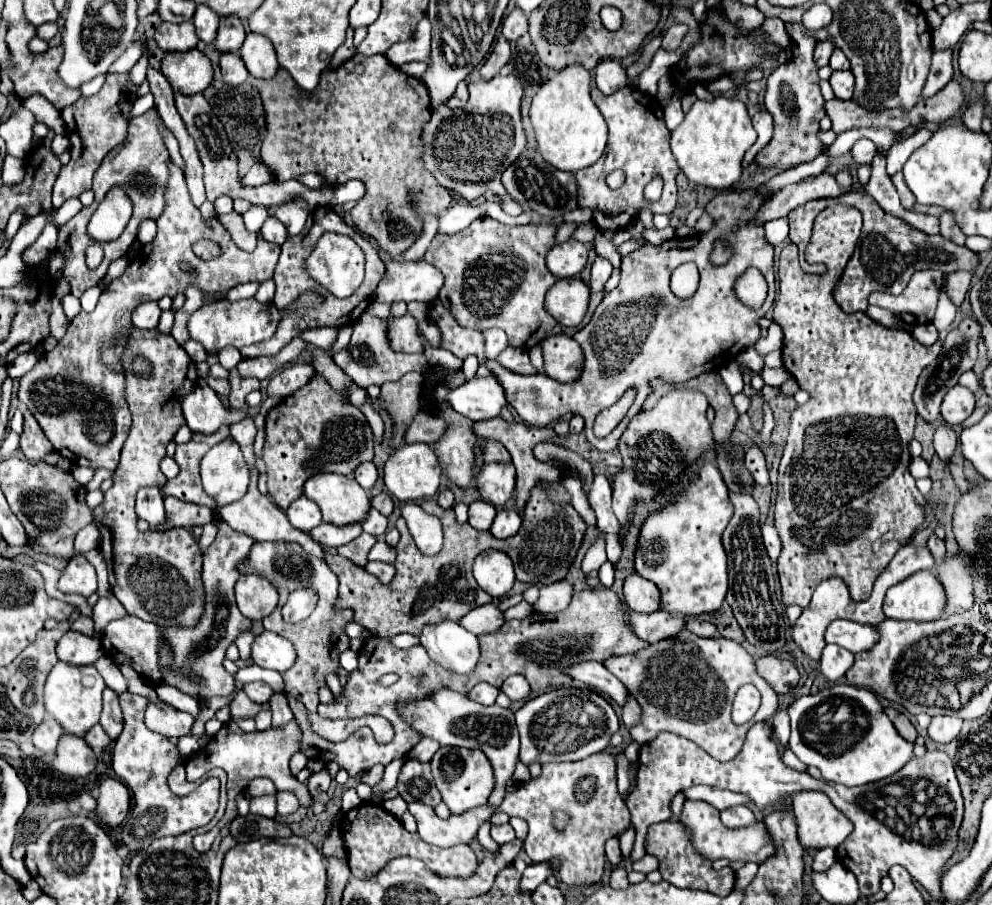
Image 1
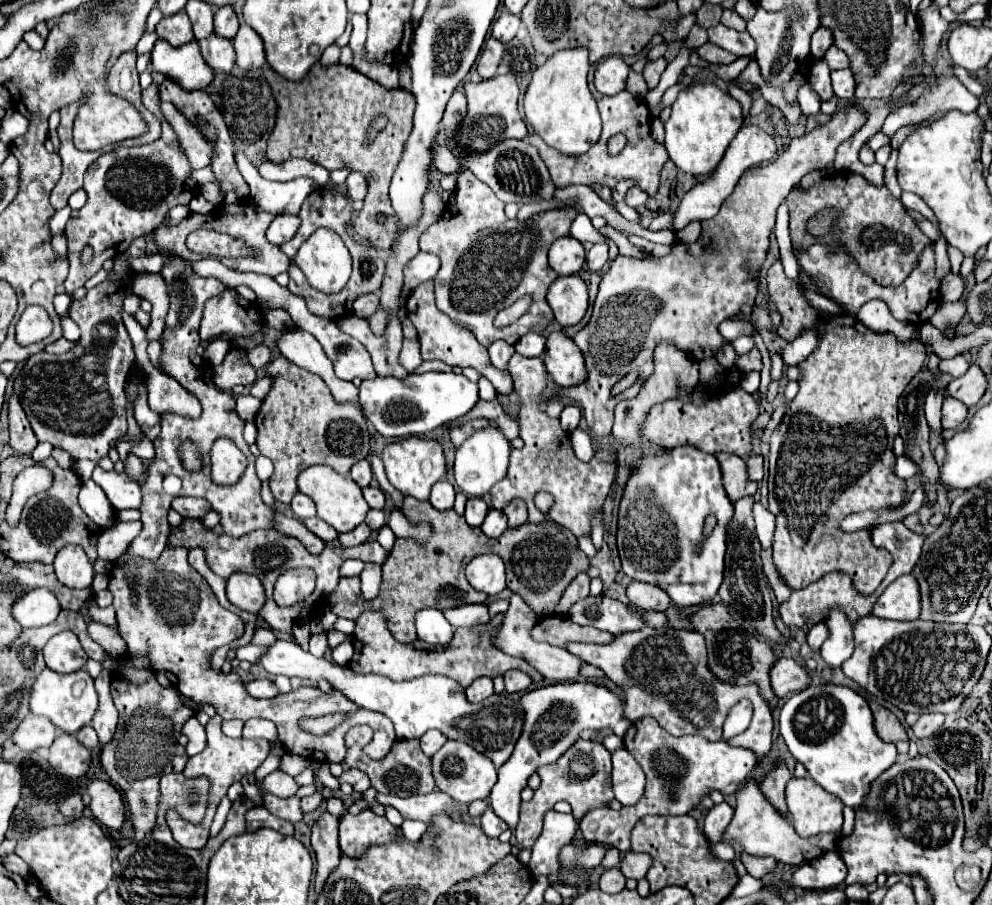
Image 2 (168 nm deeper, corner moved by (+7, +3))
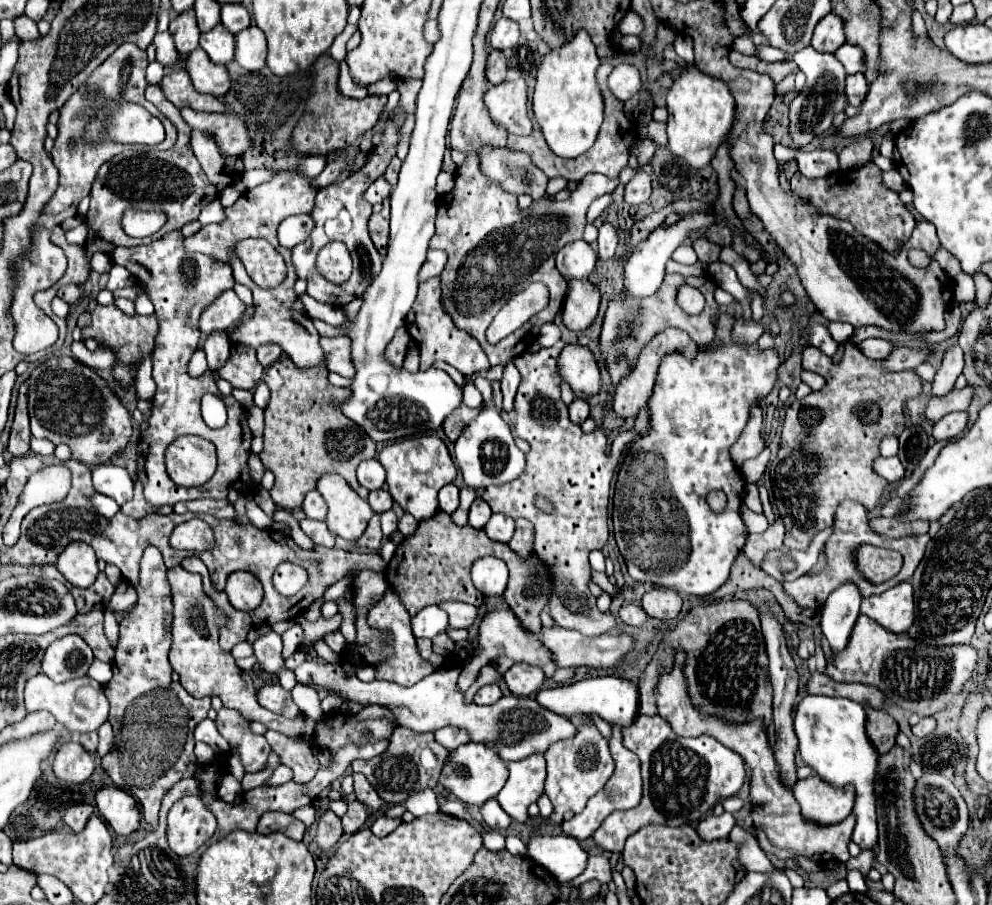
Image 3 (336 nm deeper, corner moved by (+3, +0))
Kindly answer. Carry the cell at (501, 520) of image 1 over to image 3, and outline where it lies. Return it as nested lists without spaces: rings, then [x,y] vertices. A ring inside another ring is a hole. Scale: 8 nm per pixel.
[[[492,514],[492,518],[484,526],[484,532],[488,534],[490,540],[510,542],[510,538],[514,534],[514,520],[508,516],[502,516],[502,514]]]

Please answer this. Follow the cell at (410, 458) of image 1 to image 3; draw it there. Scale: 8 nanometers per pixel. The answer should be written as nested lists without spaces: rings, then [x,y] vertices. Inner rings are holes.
[[[420,436],[420,438],[388,444],[378,454],[378,460],[386,470],[386,484],[392,498],[416,520],[426,520],[434,516],[434,512],[438,512],[438,502],[440,502],[440,510],[448,514],[452,514],[458,508],[458,488],[450,484],[456,478],[456,466],[450,458],[446,444],[438,436]]]

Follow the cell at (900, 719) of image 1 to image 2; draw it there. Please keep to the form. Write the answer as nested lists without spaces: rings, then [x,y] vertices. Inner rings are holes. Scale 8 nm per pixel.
[[[870,701],[870,709],[874,715],[874,729],[882,741],[886,741],[886,743],[908,741],[908,735],[906,735],[902,723],[896,719],[896,715],[892,711],[888,711],[886,707],[882,707],[874,701]]]

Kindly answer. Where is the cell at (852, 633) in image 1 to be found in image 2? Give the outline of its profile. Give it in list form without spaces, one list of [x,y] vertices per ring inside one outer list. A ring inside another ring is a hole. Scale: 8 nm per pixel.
[[[818,623],[818,625],[814,625],[810,631],[808,631],[808,635],[806,635],[806,641],[808,641],[808,645],[810,645],[810,649],[820,649],[820,645],[824,643],[824,639],[828,637],[828,627],[824,625],[824,623]]]

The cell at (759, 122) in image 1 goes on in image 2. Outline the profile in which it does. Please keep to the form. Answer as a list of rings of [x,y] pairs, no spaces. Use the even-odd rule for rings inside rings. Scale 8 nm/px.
[[[746,123],[746,125],[738,131],[738,135],[734,137],[732,145],[726,149],[726,157],[722,157],[722,161],[718,163],[718,169],[714,169],[714,175],[710,175],[706,181],[698,183],[696,187],[692,187],[692,189],[684,195],[684,199],[680,201],[680,205],[678,205],[676,211],[674,211],[672,231],[680,231],[680,229],[684,229],[688,223],[692,223],[692,221],[706,221],[708,217],[714,217],[714,215],[718,213],[722,201],[732,193],[732,189],[734,189],[734,185],[738,183],[740,175],[742,175],[746,169],[754,167],[754,165],[760,165],[760,163],[764,163],[764,161],[770,161],[770,159],[776,155],[776,151],[778,151],[778,147],[776,147],[774,139],[772,139],[766,131],[762,131],[760,127],[752,127],[752,125]]]

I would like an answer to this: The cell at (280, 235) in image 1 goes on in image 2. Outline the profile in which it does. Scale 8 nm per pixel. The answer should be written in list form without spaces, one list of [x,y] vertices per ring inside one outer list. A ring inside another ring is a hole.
[[[278,215],[278,217],[270,223],[270,227],[268,227],[268,231],[266,231],[266,237],[268,237],[270,243],[282,245],[282,243],[290,241],[290,239],[296,235],[300,223],[302,223],[302,221],[300,221],[298,215],[294,215],[294,217]]]

